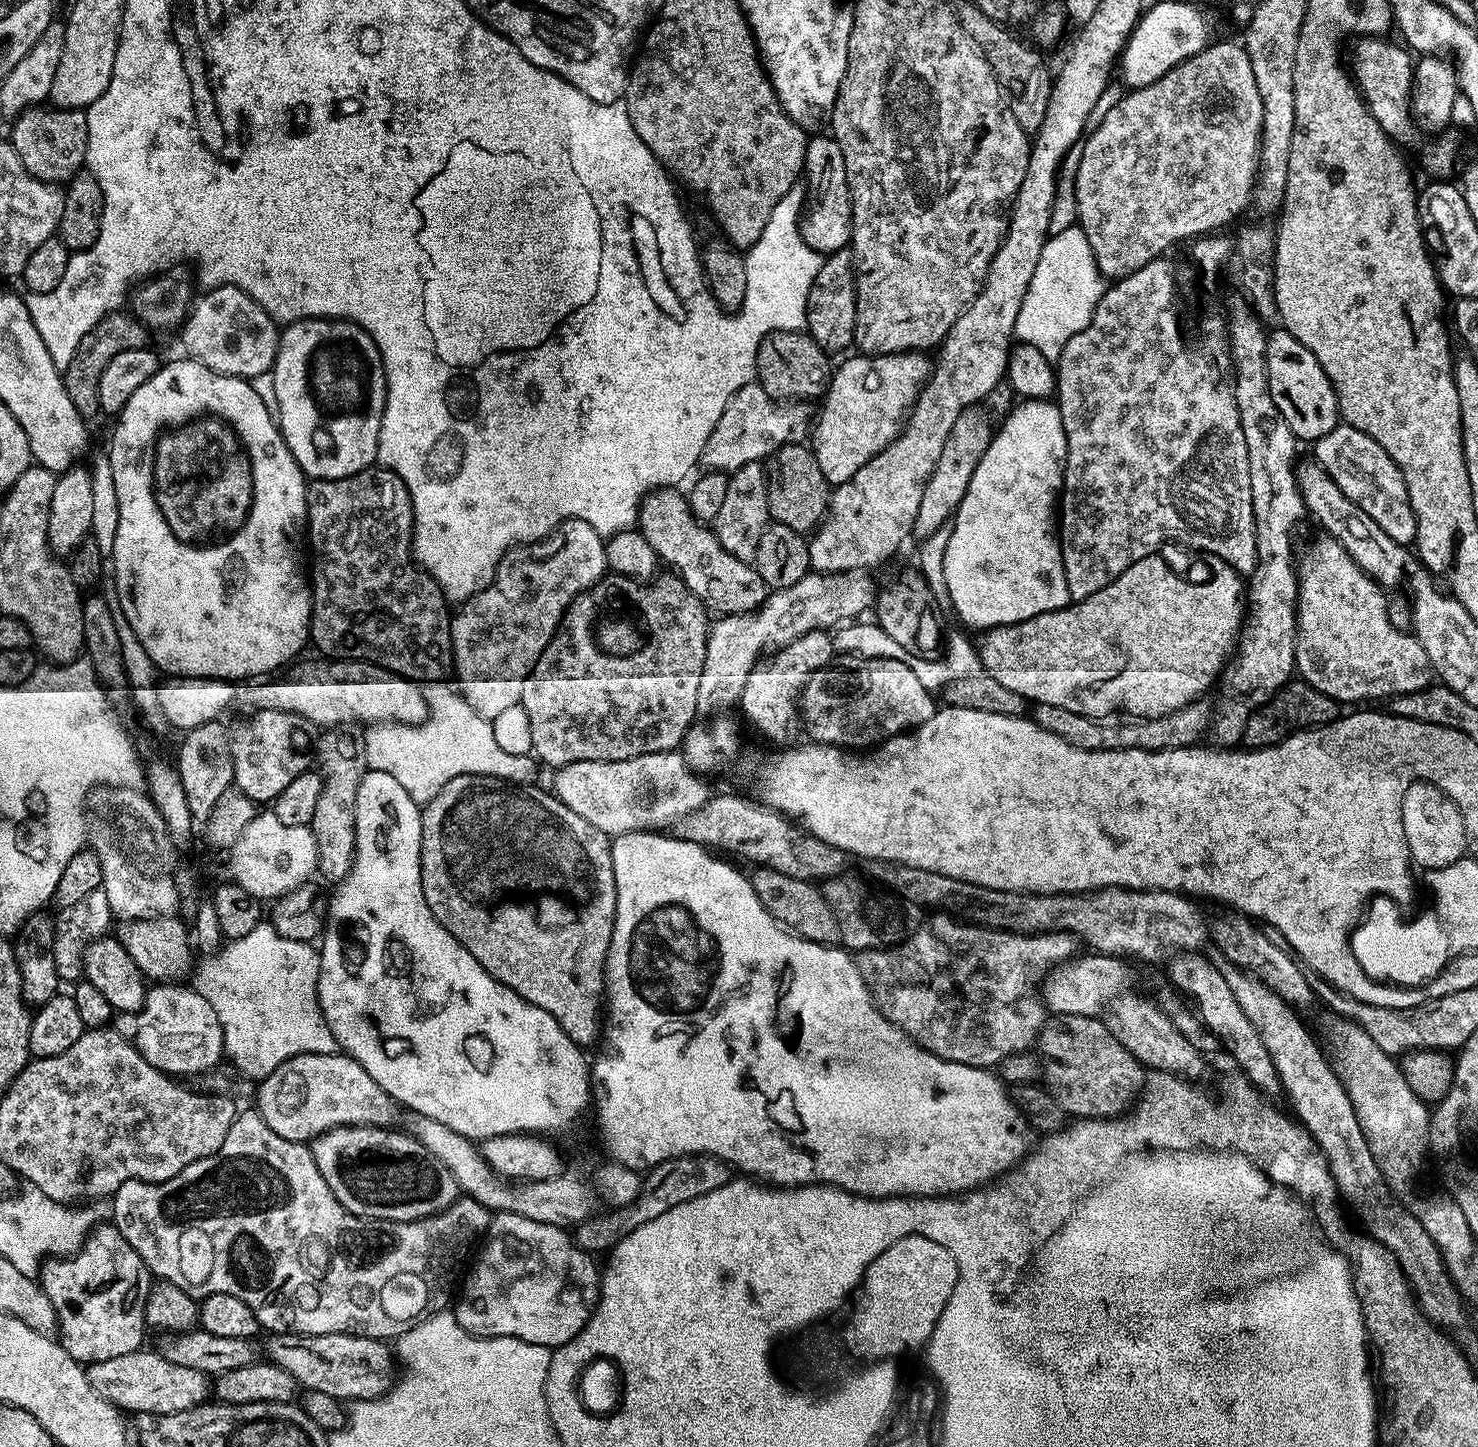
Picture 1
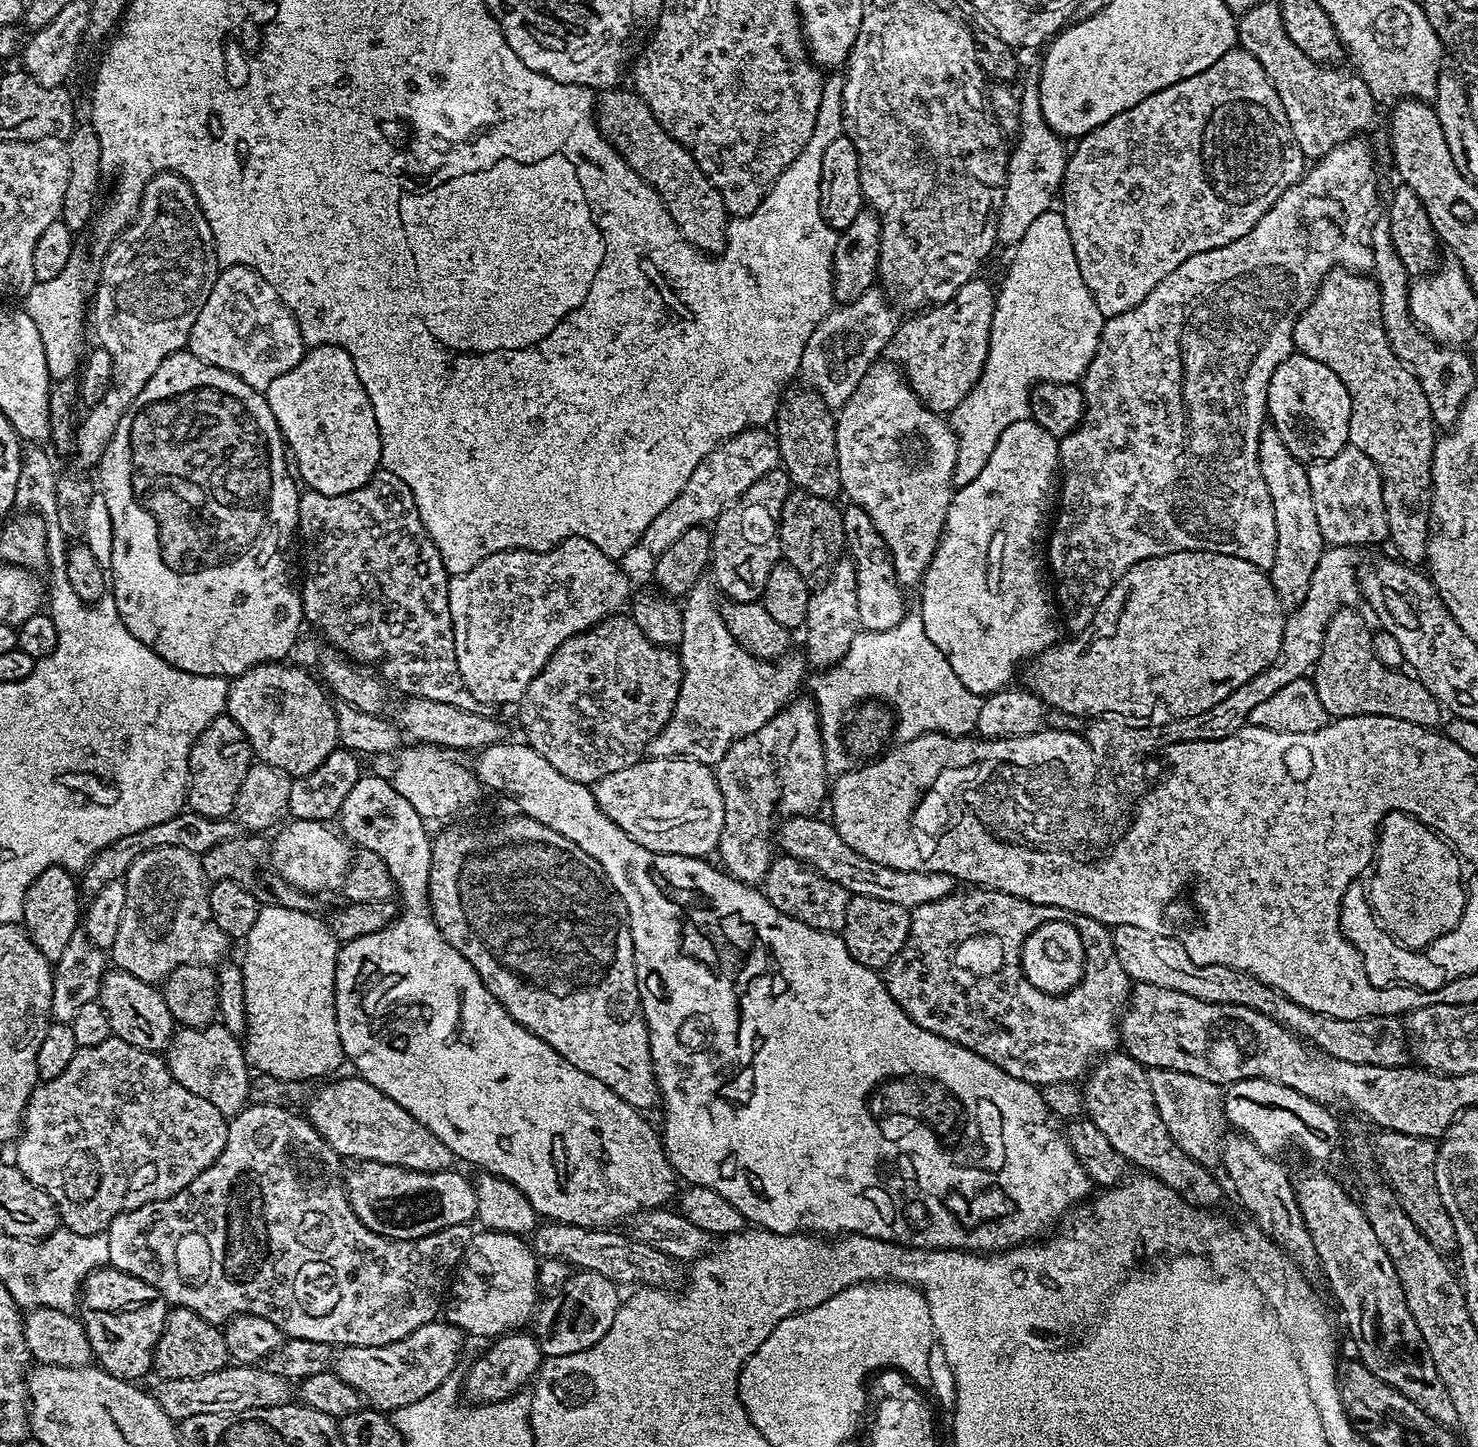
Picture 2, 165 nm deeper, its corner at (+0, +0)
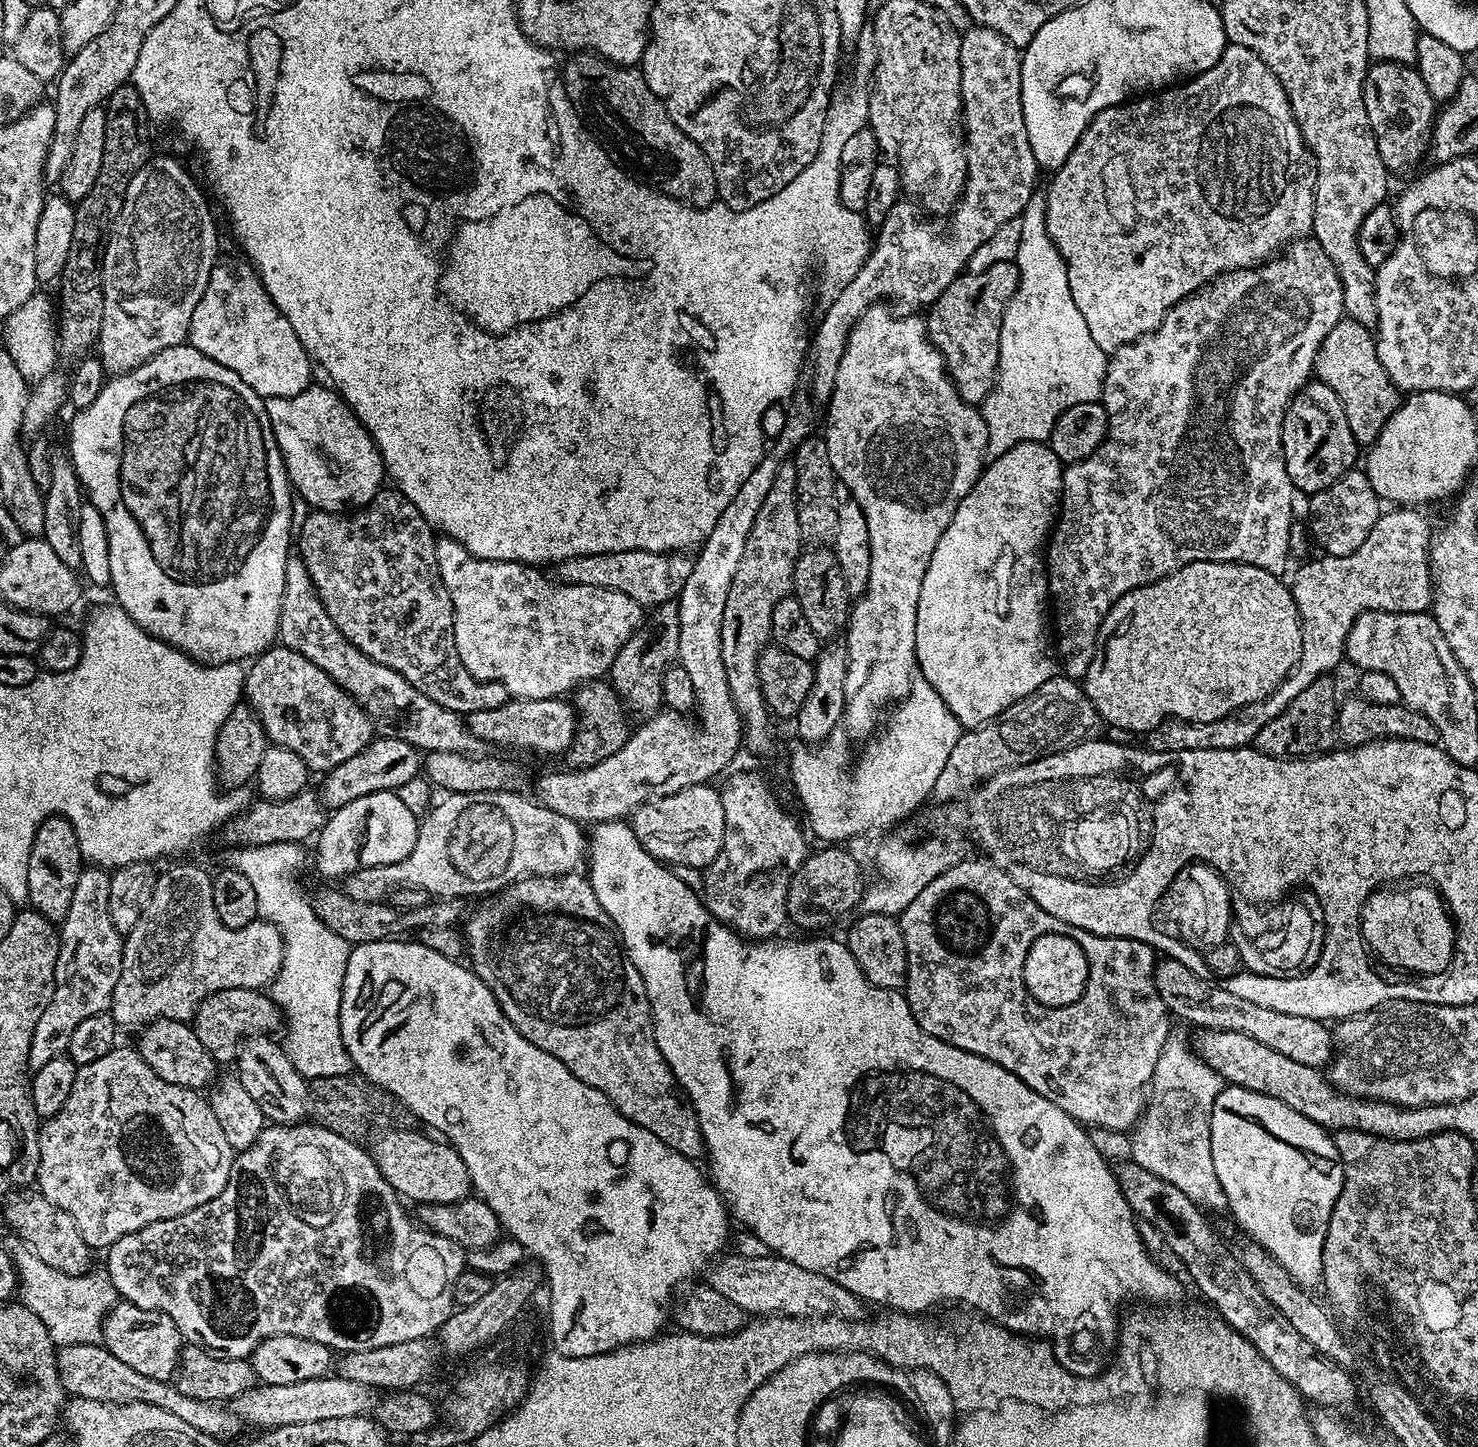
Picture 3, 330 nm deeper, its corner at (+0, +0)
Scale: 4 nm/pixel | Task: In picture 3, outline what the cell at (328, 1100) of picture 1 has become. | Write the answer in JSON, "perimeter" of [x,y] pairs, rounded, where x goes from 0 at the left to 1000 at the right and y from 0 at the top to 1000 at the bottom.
{"perimeter":[[[268,780],[266,782],[258,783],[250,791],[252,802],[256,806],[258,814],[264,817],[269,827],[274,830],[281,829],[281,831],[285,833],[306,832],[317,826],[318,816],[315,803],[313,803],[305,791],[298,786],[294,787],[292,788],[284,782],[278,782],[276,780]]]}

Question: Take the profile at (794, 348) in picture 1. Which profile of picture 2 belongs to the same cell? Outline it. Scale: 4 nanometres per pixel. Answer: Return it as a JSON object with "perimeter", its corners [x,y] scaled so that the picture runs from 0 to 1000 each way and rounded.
{"perimeter":[[[549,267],[538,268],[530,274],[524,291],[524,301],[528,305],[528,320],[539,338],[555,345],[565,346],[566,342],[568,343],[570,340],[567,325],[566,285],[556,278]]]}

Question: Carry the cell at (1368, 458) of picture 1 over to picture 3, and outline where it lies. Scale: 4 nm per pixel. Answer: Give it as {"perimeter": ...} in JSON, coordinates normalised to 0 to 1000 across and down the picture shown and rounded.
{"perimeter":[[[915,324],[896,339],[887,341],[885,348],[885,362],[893,380],[899,384],[910,385],[922,377],[927,366],[932,362],[935,348],[925,327]]]}

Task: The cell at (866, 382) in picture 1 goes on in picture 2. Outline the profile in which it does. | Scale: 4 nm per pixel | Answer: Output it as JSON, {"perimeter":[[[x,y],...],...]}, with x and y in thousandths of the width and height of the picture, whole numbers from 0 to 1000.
{"perimeter":[[[659,192],[645,203],[639,210],[631,210],[629,216],[622,216],[614,222],[610,223],[606,227],[605,234],[602,234],[600,248],[612,258],[612,262],[616,265],[617,269],[622,273],[622,277],[630,283],[637,286],[643,286],[659,270],[664,256],[667,253],[667,245],[670,239],[670,225],[674,214],[673,198],[671,199],[664,192]]]}

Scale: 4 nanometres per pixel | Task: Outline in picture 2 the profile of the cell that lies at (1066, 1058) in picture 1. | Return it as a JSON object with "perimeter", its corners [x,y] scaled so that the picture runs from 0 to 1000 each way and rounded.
{"perimeter":[[[753,726],[749,728],[735,742],[732,753],[735,773],[739,774],[748,784],[749,789],[756,795],[756,798],[759,798],[761,803],[766,799],[771,799],[775,795],[774,785],[790,786],[789,775],[786,775],[781,756],[778,753],[777,739],[763,727]]]}

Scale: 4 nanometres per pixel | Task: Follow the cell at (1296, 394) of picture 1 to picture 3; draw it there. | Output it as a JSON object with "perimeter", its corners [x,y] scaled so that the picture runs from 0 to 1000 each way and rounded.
{"perimeter":[[[892,261],[882,266],[876,275],[871,279],[871,283],[867,292],[867,311],[870,319],[870,328],[873,328],[873,333],[878,341],[896,339],[909,330],[911,326],[918,323],[917,312],[919,308],[916,300],[913,300],[913,292],[911,292],[909,279]]]}

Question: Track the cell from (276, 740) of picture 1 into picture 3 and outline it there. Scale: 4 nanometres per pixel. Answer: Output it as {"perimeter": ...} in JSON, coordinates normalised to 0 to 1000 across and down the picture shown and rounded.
{"perimeter":[[[185,446],[173,454],[169,461],[165,469],[165,481],[166,487],[167,484],[168,487],[167,489],[175,498],[182,512],[187,517],[199,518],[199,521],[202,521],[202,524],[204,524],[204,527],[207,527],[207,529],[212,534],[219,535],[223,533],[226,529],[234,527],[234,524],[240,524],[240,521],[252,513],[252,497],[247,493],[245,488],[242,488],[240,482],[234,480],[234,477],[231,477],[231,474],[229,474],[229,471],[226,471],[226,469],[223,469],[221,463],[212,460],[210,455],[204,455],[204,452],[191,446]]]}

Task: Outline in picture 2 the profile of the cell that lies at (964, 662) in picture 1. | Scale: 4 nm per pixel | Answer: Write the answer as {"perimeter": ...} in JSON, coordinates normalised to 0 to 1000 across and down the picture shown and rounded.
{"perimeter":[[[620,422],[612,422],[610,430],[602,435],[583,435],[570,455],[553,467],[549,474],[549,482],[554,493],[559,531],[566,536],[576,529],[576,520],[571,516],[571,500],[572,495],[584,485],[599,484],[605,493],[606,511],[609,513],[618,511],[627,506],[639,506],[641,509],[660,507],[662,491],[666,487],[664,481],[651,474],[637,449],[629,444],[629,438],[627,438],[627,433]]]}

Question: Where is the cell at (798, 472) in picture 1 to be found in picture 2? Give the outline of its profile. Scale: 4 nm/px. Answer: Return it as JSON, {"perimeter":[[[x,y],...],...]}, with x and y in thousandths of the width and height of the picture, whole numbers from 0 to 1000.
{"perimeter":[[[541,338],[535,340],[532,347],[530,348],[527,365],[528,385],[531,389],[537,391],[549,405],[554,405],[560,401],[564,391],[569,386],[572,379],[572,364],[570,364],[570,353],[566,350],[562,346],[555,345]]]}

